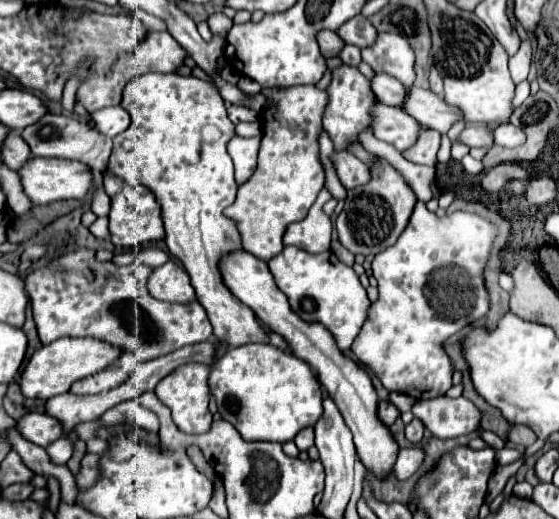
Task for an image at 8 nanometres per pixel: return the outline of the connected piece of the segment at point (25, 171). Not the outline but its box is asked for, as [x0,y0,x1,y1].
[18,158,92,204]

